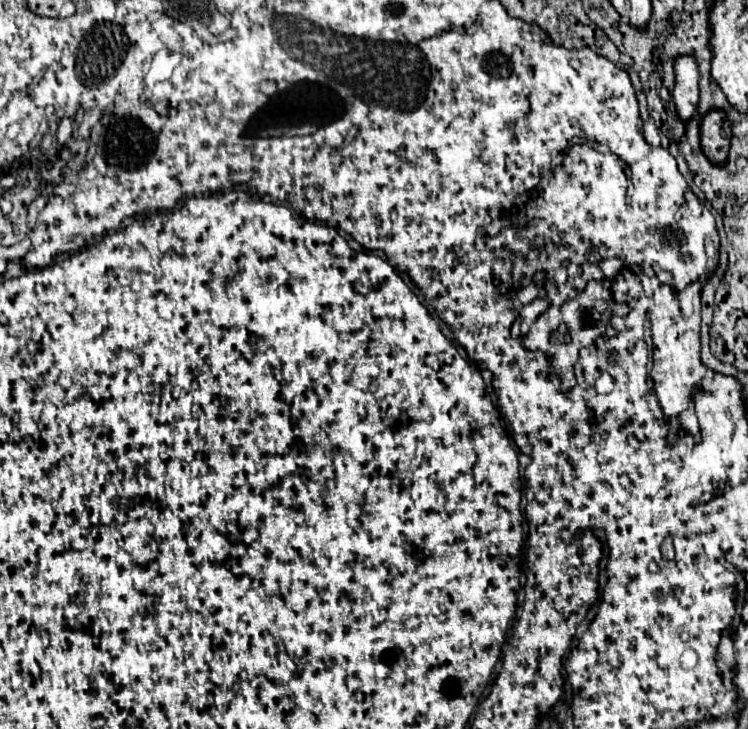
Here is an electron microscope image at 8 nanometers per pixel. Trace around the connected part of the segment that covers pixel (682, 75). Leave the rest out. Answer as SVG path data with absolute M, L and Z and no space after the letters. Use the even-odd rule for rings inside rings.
M678 55L674 59L674 103L678 107L678 115L682 121L688 121L696 115L698 105L698 65L692 55Z

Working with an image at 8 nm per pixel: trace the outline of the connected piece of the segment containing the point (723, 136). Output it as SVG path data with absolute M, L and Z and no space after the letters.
M708 111L700 121L700 145L704 155L716 163L726 163L732 139L732 123L724 111Z

